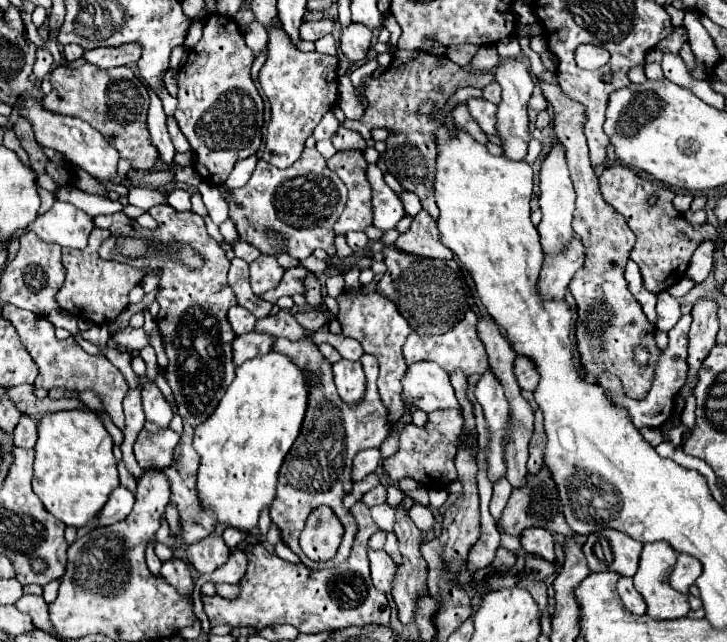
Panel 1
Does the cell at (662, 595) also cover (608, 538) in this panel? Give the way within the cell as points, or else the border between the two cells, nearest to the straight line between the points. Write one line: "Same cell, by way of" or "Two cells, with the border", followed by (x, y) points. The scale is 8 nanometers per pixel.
Two cells, with the border (633, 578), (639, 566), (639, 557), (641, 556), (641, 551), (643, 550), (643, 544)

